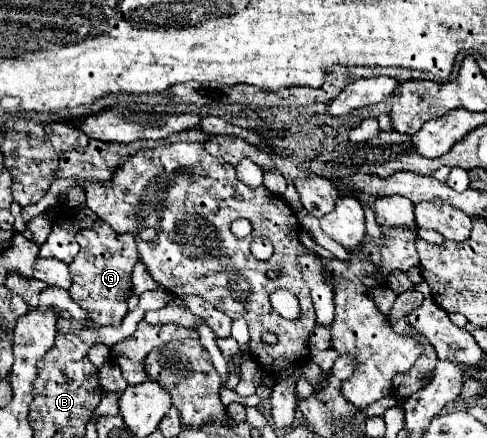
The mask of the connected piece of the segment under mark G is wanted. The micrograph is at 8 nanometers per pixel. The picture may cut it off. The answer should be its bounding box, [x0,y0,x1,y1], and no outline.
[69,221,139,327]

